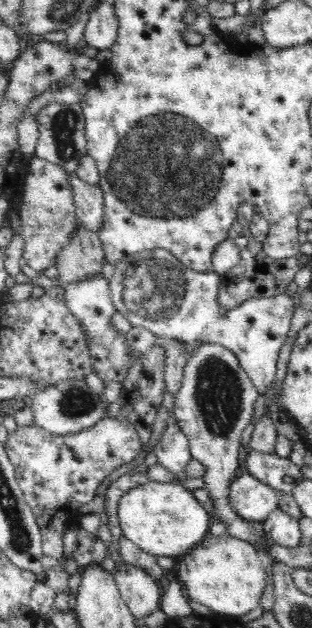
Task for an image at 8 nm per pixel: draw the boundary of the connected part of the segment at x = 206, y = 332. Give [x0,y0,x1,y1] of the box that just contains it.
[109,249,294,396]

